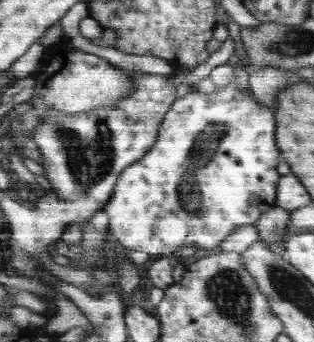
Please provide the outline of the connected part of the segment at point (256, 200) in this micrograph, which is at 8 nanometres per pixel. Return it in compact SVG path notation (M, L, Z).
M235 82L215 89L210 95L200 92L189 93L172 103L172 109L165 114L163 124L160 126L159 137L148 154L140 162L133 163L133 166L121 173L115 191L103 209L108 217L108 233L111 233L121 245L127 247L131 252L143 251L143 253L158 257L169 255L184 245L191 244L211 253L221 252L221 247L225 247L227 235L237 235L237 231L241 231L241 227L249 227L252 223L259 221L261 215L276 206L276 190L280 185L281 167L283 167L282 152L276 143L275 104L260 105L260 100L253 96L251 89L242 93Z

